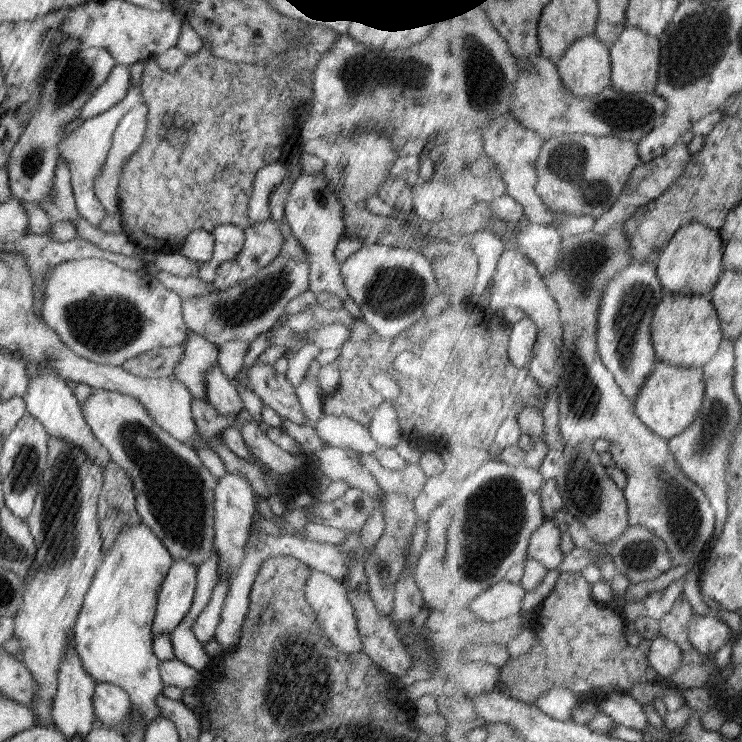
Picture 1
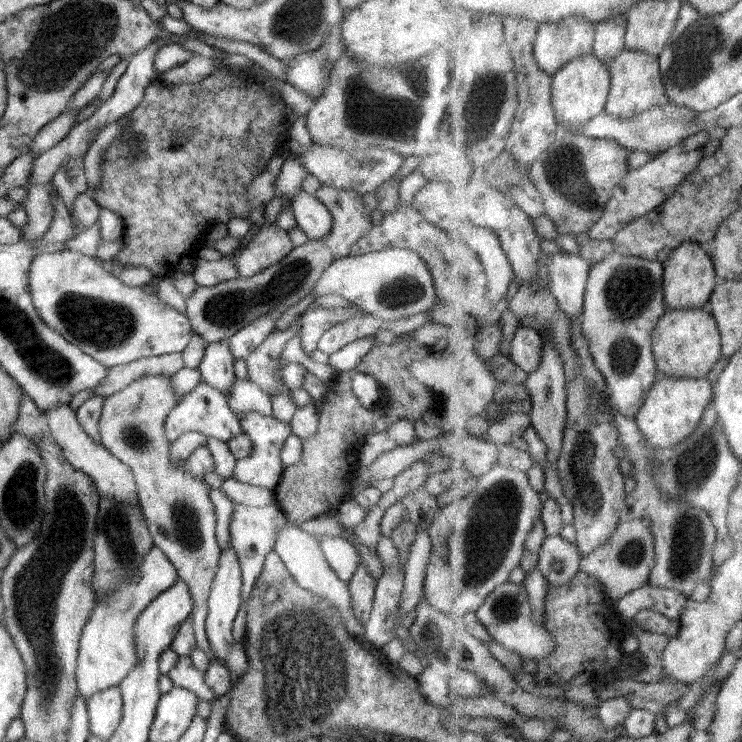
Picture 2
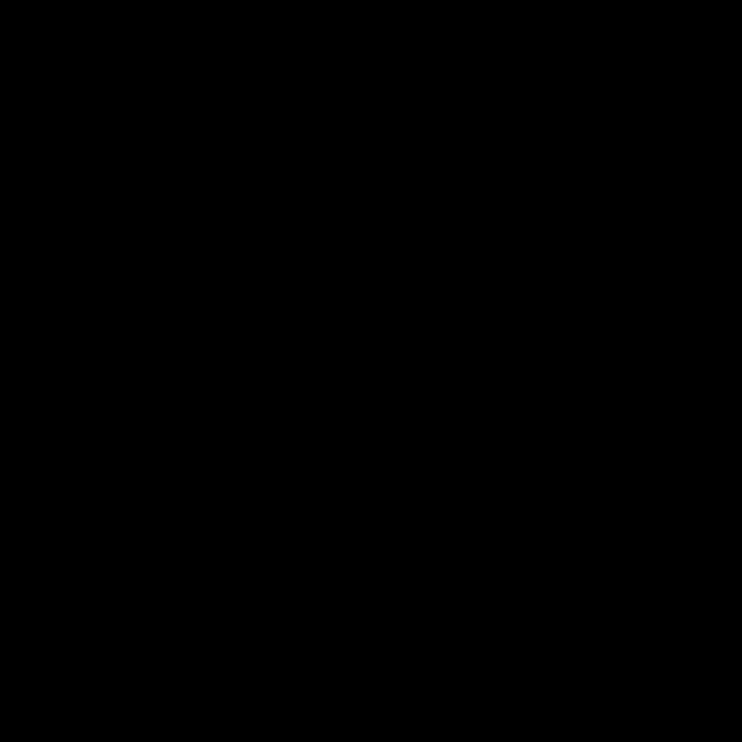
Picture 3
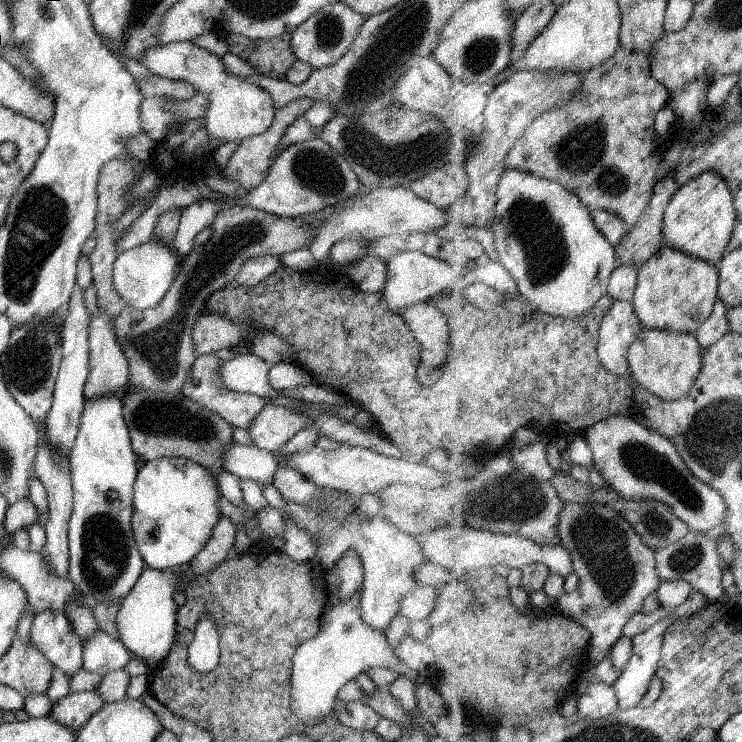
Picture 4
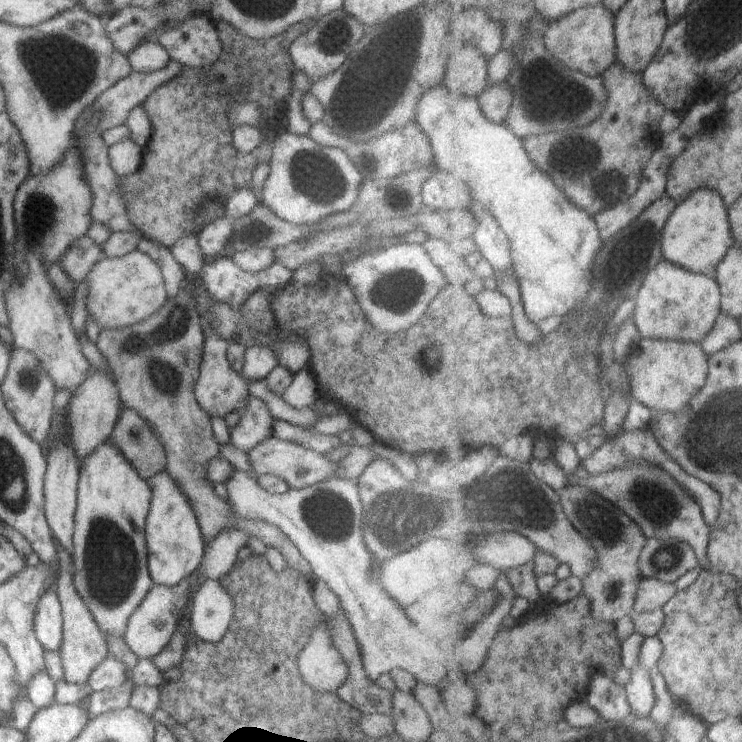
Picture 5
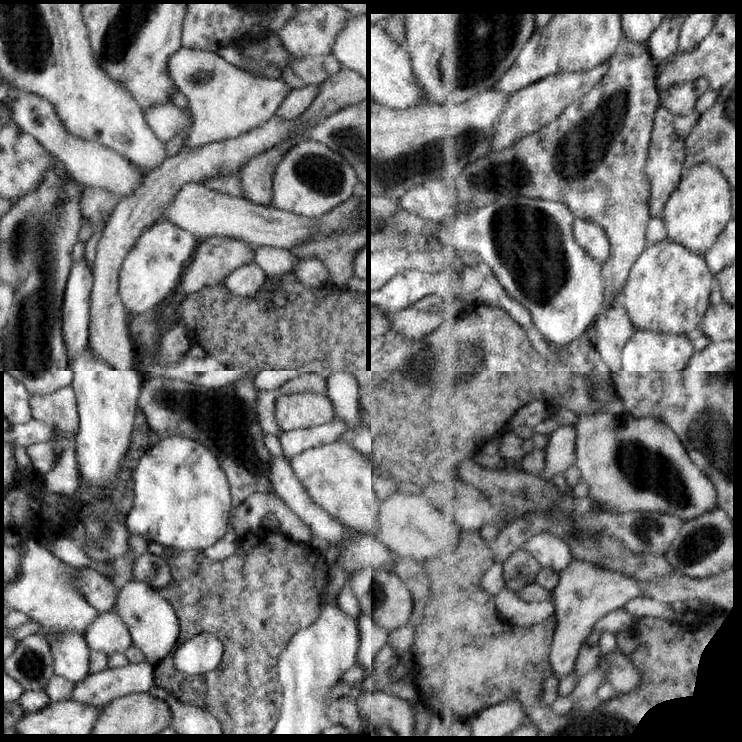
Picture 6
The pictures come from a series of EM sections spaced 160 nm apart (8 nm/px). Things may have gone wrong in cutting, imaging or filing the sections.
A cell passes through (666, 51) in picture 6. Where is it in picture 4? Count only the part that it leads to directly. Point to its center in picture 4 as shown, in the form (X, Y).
(682, 4)

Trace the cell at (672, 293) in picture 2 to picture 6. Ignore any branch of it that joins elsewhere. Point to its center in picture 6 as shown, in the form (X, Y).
(695, 216)

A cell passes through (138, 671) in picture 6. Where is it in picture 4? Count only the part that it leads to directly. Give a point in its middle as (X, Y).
(72, 711)

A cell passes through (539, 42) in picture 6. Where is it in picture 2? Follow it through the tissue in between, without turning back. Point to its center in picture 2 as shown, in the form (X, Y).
(581, 90)

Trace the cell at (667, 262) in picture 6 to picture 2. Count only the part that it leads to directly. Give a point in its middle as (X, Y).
(687, 344)

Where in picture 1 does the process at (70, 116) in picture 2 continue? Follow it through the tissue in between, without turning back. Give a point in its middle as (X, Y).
(116, 85)

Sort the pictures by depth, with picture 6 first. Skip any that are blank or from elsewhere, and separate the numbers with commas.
6, 4, 5, 1, 2

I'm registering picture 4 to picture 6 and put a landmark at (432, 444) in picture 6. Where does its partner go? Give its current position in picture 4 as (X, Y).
(441, 450)

